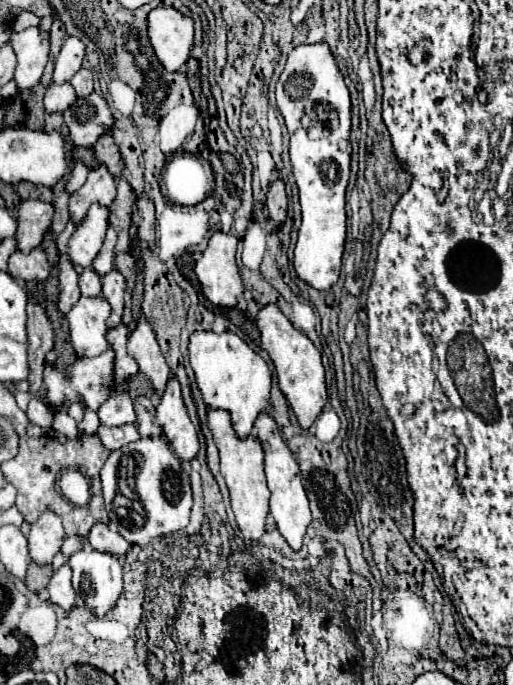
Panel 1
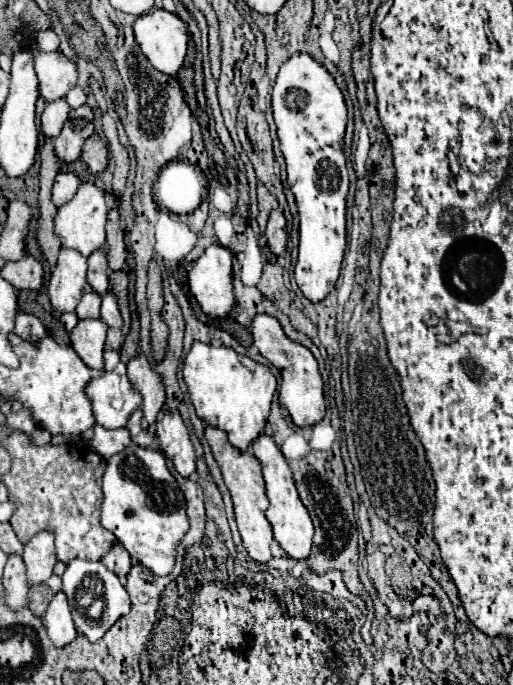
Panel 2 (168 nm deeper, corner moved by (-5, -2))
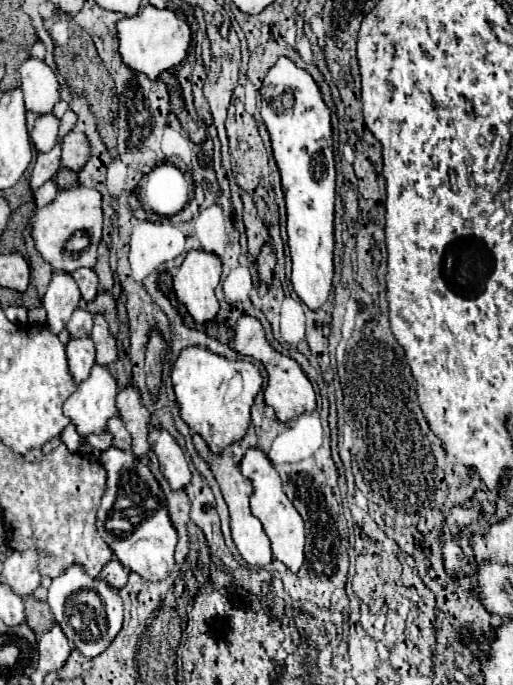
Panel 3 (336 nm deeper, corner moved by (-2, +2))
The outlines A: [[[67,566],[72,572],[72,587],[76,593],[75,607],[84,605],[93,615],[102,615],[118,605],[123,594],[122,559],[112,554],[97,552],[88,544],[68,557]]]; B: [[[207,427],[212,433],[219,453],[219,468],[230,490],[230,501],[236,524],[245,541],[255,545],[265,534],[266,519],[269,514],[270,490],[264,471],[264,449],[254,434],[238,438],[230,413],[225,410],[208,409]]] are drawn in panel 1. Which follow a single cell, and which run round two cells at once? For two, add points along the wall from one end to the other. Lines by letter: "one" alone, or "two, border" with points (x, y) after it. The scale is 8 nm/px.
A: one
B: one

